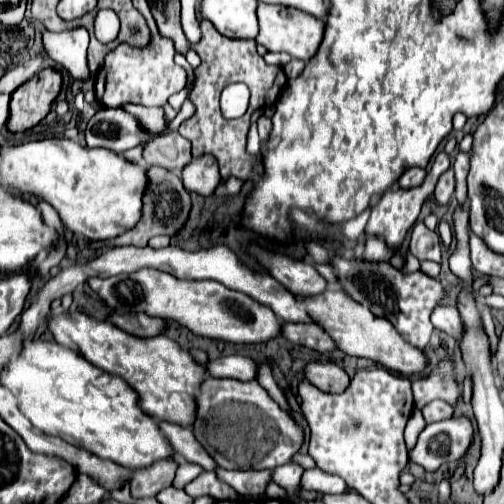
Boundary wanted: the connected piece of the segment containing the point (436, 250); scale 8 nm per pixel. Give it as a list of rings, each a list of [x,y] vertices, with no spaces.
[[[417,222],[411,232],[409,252],[419,260],[441,262],[441,240],[435,230],[429,230],[423,222]]]

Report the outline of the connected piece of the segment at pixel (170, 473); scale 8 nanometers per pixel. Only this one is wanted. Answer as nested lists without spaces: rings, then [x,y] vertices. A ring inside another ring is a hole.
[[[171,456],[161,462],[153,462],[153,466],[147,466],[145,470],[135,470],[131,478],[131,494],[135,498],[157,496],[159,490],[173,484],[177,466],[177,458]]]

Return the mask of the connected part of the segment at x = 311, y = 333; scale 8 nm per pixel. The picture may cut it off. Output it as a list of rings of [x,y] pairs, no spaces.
[[[283,322],[281,326],[281,336],[287,340],[319,350],[319,352],[329,352],[333,350],[333,340],[315,324],[305,324],[305,322]]]

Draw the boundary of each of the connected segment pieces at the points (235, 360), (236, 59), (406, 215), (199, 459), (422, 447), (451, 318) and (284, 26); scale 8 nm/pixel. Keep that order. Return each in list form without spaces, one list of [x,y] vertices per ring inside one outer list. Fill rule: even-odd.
[[[233,354],[233,356],[221,356],[215,360],[209,360],[205,366],[205,372],[209,376],[217,376],[217,378],[237,378],[237,380],[255,380],[257,376],[257,362],[241,356],[241,354]]]
[[[201,20],[201,40],[197,44],[191,44],[189,48],[199,54],[201,64],[193,70],[195,80],[187,94],[195,106],[195,114],[179,126],[179,134],[191,142],[193,156],[213,154],[217,158],[219,168],[223,170],[221,180],[227,180],[229,176],[237,176],[241,180],[259,182],[263,178],[261,156],[253,156],[247,152],[245,138],[251,126],[251,114],[261,106],[269,106],[277,102],[279,90],[283,88],[281,84],[283,80],[279,80],[281,68],[269,66],[263,62],[263,58],[257,54],[255,40],[221,38],[221,34],[217,34],[205,20]],[[233,82],[243,82],[251,90],[251,104],[249,104],[249,110],[241,118],[225,120],[219,108],[219,94],[227,84],[233,84]]]
[[[439,152],[439,154],[437,154],[437,160],[433,162],[433,168],[429,170],[429,174],[425,176],[425,180],[423,180],[421,186],[409,188],[409,190],[401,190],[401,188],[397,188],[397,190],[387,190],[387,192],[381,196],[381,200],[371,208],[371,216],[369,216],[369,222],[367,222],[365,232],[367,232],[369,236],[381,236],[381,234],[383,234],[387,246],[399,248],[401,242],[403,242],[403,238],[405,238],[405,234],[407,234],[407,230],[415,224],[415,220],[417,220],[417,216],[419,216],[419,210],[421,210],[421,204],[423,204],[425,198],[433,192],[433,188],[435,188],[435,184],[437,184],[437,178],[439,178],[447,168],[449,168],[449,158],[447,158],[445,152]]]
[[[159,422],[159,428],[163,432],[163,436],[167,438],[167,442],[171,444],[171,448],[185,458],[187,462],[195,462],[199,466],[203,466],[205,470],[215,470],[215,462],[209,458],[209,454],[205,454],[205,450],[201,450],[201,444],[193,438],[193,430],[177,426],[173,422]]]
[[[451,416],[423,428],[415,448],[409,452],[409,460],[423,466],[427,472],[435,472],[441,464],[463,460],[471,444],[471,420],[467,416]]]
[[[437,306],[431,320],[433,320],[433,326],[437,330],[443,330],[445,334],[453,336],[457,342],[463,340],[465,326],[463,326],[463,320],[461,320],[457,308],[453,308],[453,306]]]
[[[261,2],[257,6],[257,20],[259,20],[259,34],[255,38],[257,44],[265,46],[267,52],[285,52],[291,58],[299,58],[303,62],[309,62],[309,58],[313,58],[323,38],[323,20],[289,6]]]

